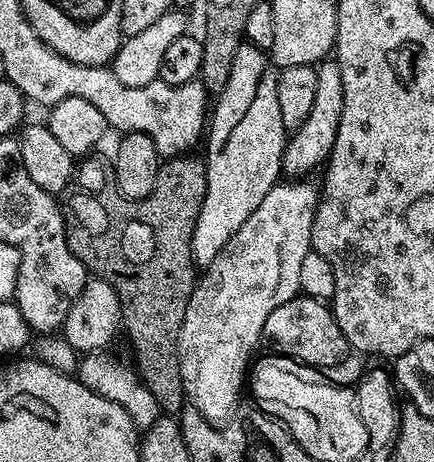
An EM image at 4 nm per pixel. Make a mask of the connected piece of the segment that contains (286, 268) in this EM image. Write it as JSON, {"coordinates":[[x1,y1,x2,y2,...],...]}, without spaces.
{"coordinates":[[280,181,275,184,273,189,269,189,269,193,265,193,265,201,261,201,261,205,257,205,257,209,253,209,253,213,249,213,245,225,241,225,241,229,237,229,237,233,233,233,233,237,223,247,223,251,217,253,215,260,202,268,193,293,189,297,189,305,185,305,185,317,181,321,181,329,177,337,179,381,183,385,183,393,189,400,190,406,196,407,202,413,204,419,212,425,222,425,236,414,235,406,239,403,239,394,242,393,243,387,245,391,245,380,249,375,247,362,250,361,251,354,255,351,255,346,261,343,263,339,265,321,269,321,269,313,273,313,273,309,277,309,277,305,285,305,285,301,294,299,300,294,301,261,305,261,305,257,313,250,311,245,311,226,315,220,315,210,319,204,320,192,320,188,316,184,314,187,313,184,307,182,311,181]]}

